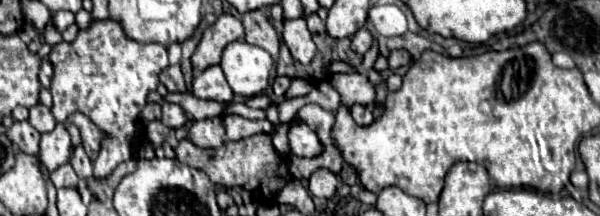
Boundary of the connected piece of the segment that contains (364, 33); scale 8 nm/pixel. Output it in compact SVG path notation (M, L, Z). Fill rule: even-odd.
M360 28L360 30L352 36L352 48L354 48L358 54L366 54L368 48L372 46L372 42L374 42L374 38L372 38L372 34L370 34L366 28Z

